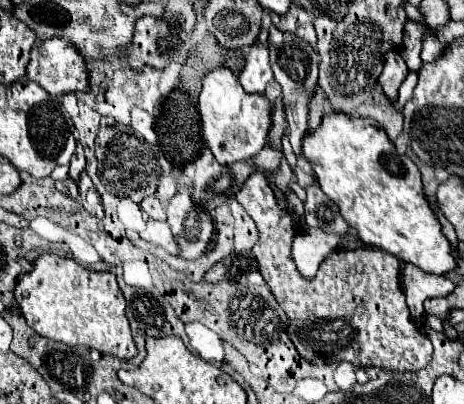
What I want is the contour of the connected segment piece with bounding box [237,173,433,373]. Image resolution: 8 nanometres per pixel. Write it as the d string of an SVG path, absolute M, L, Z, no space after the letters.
M253 173L237 193L237 201L245 207L245 211L253 217L253 221L259 227L259 241L253 247L253 255L259 263L259 273L263 275L279 307L285 311L289 319L287 335L303 359L315 361L315 363L347 361L355 367L379 367L395 373L419 371L431 361L433 345L425 335L417 331L417 327L411 321L411 315L403 297L403 289L399 285L399 259L395 255L385 253L381 249L369 249L369 247L353 249L353 251L339 249L339 251L333 251L321 263L317 277L313 281L305 281L291 261L291 241L297 233L297 225L293 223L291 215L277 205L275 195L269 187L269 181L261 173Z

